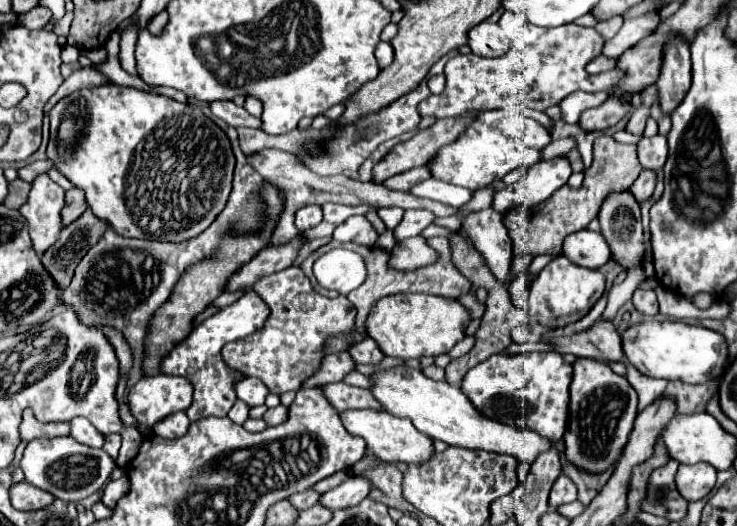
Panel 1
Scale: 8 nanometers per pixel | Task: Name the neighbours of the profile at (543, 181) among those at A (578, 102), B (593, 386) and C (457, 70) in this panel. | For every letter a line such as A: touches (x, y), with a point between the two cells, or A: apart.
A: apart
B: apart
C: apart

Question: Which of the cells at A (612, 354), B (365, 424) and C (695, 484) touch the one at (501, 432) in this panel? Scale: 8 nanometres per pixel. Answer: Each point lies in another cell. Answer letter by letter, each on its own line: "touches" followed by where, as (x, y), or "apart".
A: apart
B: touches (411, 423)
C: apart

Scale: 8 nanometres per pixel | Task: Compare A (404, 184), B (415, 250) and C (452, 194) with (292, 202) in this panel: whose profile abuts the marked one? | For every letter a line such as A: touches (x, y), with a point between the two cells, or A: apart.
A: touches (393, 188)
B: apart
C: touches (433, 199)

